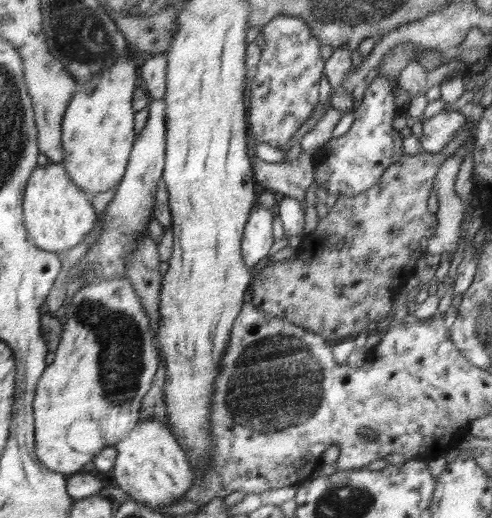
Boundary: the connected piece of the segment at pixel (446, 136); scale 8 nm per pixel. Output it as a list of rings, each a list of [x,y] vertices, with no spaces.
[[[456,107],[442,110],[433,117],[423,119],[423,134],[419,139],[425,152],[441,152],[458,135],[459,128],[468,122],[468,116]]]

